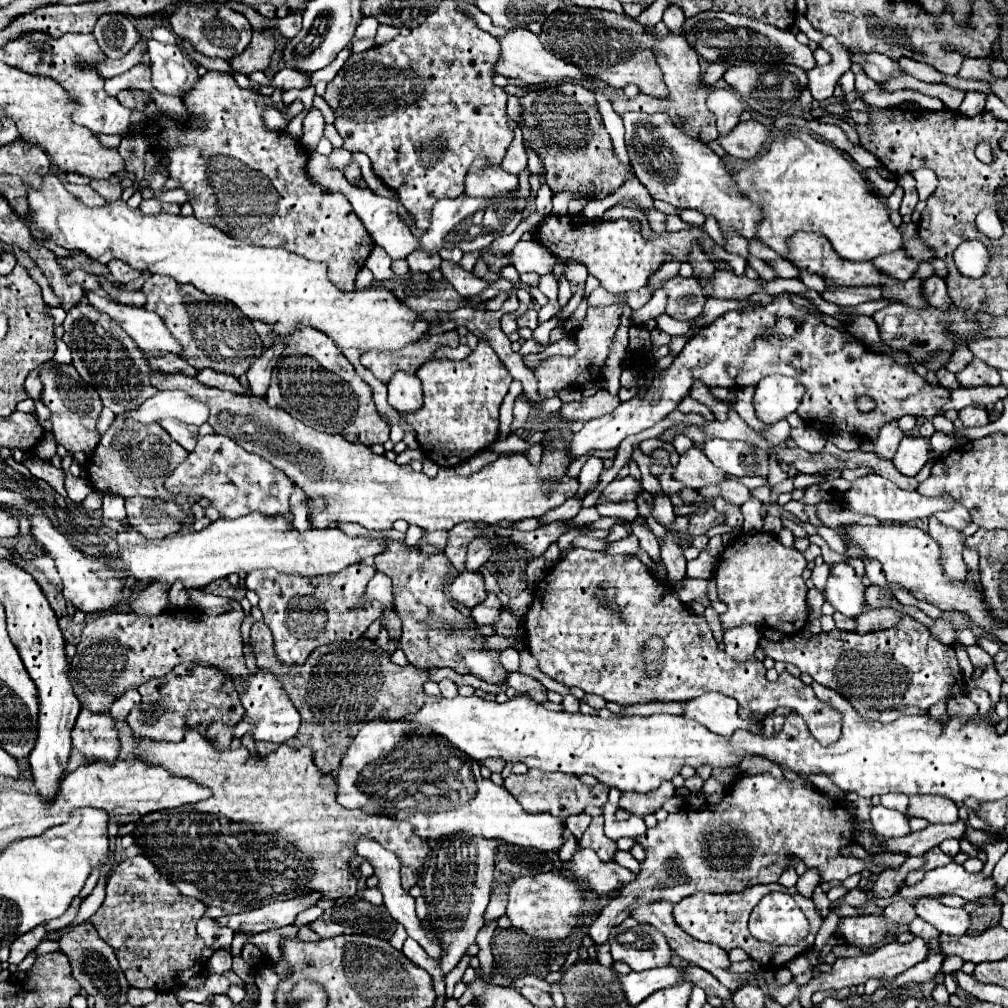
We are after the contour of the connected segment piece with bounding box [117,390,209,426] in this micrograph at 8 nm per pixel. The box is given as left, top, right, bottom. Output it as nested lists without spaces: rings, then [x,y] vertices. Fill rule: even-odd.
[[[165,390],[145,400],[141,408],[127,412],[127,414],[119,414],[117,418],[131,418],[143,424],[153,424],[163,418],[179,418],[185,424],[201,426],[209,418],[209,406],[205,402],[197,402],[187,392]]]

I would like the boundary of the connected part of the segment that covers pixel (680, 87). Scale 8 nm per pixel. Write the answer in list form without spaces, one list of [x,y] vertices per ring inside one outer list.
[[[677,34],[657,38],[657,44],[655,44],[653,52],[657,56],[659,66],[663,68],[663,80],[669,88],[669,98],[657,100],[657,98],[649,98],[645,94],[637,94],[635,98],[625,98],[621,92],[613,92],[613,94],[609,94],[613,110],[617,114],[625,114],[625,112],[631,112],[631,110],[639,110],[639,112],[647,112],[647,114],[663,112],[673,120],[673,124],[677,124],[677,128],[681,128],[691,138],[701,140],[701,142],[715,140],[717,138],[715,114],[705,104],[707,96],[709,96],[709,90],[701,86],[701,68],[699,68],[697,52],[689,46],[689,42],[683,36],[677,36]]]

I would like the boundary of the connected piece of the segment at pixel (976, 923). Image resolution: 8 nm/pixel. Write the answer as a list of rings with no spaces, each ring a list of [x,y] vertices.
[[[985,902],[985,904],[977,906],[975,912],[971,912],[972,922],[967,935],[979,936],[988,927],[991,928],[997,925],[1001,915],[1001,904],[999,902]]]

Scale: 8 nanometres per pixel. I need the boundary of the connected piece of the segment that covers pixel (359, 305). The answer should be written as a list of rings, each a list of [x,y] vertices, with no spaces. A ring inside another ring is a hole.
[[[47,174],[43,180],[43,190],[29,190],[29,206],[31,206],[31,218],[33,224],[37,224],[41,230],[51,234],[51,240],[59,246],[65,246],[69,250],[79,250],[89,254],[101,264],[107,264],[109,260],[123,260],[131,268],[137,268],[141,272],[149,270],[153,274],[163,274],[179,280],[181,284],[193,284],[207,296],[223,296],[229,302],[233,302],[247,318],[251,320],[263,320],[273,326],[273,332],[279,336],[279,340],[263,352],[247,370],[247,380],[251,384],[251,394],[265,396],[269,388],[271,370],[275,368],[277,360],[283,354],[285,348],[285,336],[297,330],[297,324],[311,326],[329,338],[335,340],[335,344],[341,350],[347,348],[361,348],[361,350],[399,350],[405,348],[417,340],[423,340],[429,336],[431,324],[421,318],[419,312],[413,312],[405,304],[397,300],[393,290],[383,286],[371,286],[363,290],[351,290],[343,292],[339,290],[329,278],[327,278],[327,266],[323,262],[309,262],[303,256],[297,256],[285,248],[263,248],[255,246],[247,240],[237,240],[221,232],[219,228],[213,228],[205,222],[199,222],[195,216],[173,216],[173,214],[157,214],[147,216],[139,210],[129,208],[123,200],[115,200],[111,204],[105,204],[101,208],[87,208],[83,206],[75,196],[71,196],[61,180],[55,174]]]

